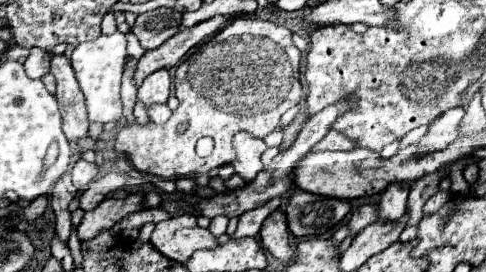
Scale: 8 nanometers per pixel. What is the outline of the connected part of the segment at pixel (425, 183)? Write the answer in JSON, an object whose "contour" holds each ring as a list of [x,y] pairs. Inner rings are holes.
{"contour":[[[434,172],[412,184],[408,196],[408,226],[416,226],[422,220],[422,206],[434,192],[438,192],[440,180],[442,172]]]}

